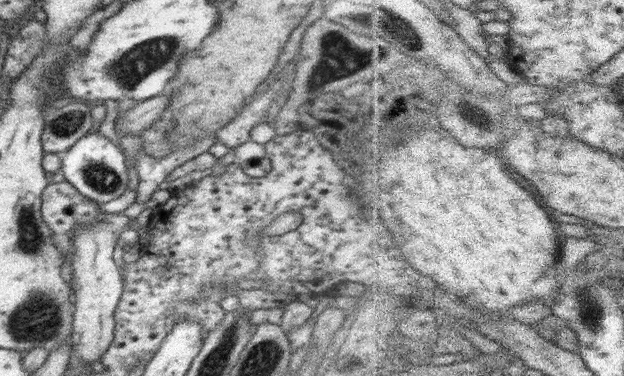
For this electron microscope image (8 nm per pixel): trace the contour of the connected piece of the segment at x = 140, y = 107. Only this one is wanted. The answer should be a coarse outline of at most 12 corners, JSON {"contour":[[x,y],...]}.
{"contour":[[169,96],[138,102],[116,119],[116,133],[140,134],[166,117]]}

